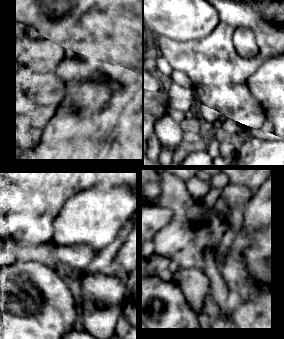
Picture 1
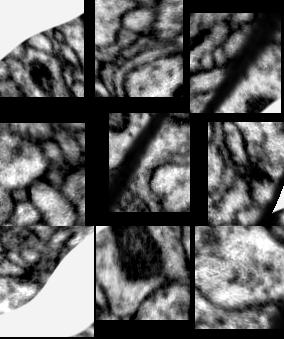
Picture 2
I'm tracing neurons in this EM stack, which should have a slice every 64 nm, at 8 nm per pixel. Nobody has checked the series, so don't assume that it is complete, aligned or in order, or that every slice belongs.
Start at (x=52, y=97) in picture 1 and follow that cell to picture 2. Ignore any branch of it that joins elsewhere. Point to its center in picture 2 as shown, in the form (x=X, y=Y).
(x=24, y=214)

